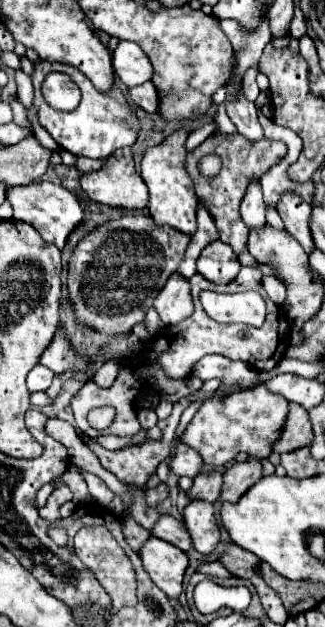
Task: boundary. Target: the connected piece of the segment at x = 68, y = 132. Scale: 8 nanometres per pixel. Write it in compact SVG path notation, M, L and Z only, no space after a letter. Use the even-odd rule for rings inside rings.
M48 61L36 63L36 69L32 73L32 83L36 89L34 105L38 107L40 125L52 135L52 139L60 145L60 149L64 149L76 157L106 159L116 149L130 147L136 143L138 133L140 133L140 119L136 117L134 109L128 105L128 101L126 101L126 97L119 87L112 87L110 91L98 91L92 85L92 81L86 75L82 75L78 69L74 69L70 65L62 65L62 63L48 63ZM52 71L60 71L60 73L70 75L70 79L78 85L78 89L82 93L80 105L70 113L54 111L50 105L46 105L46 101L42 97L42 83L46 79L46 75Z

